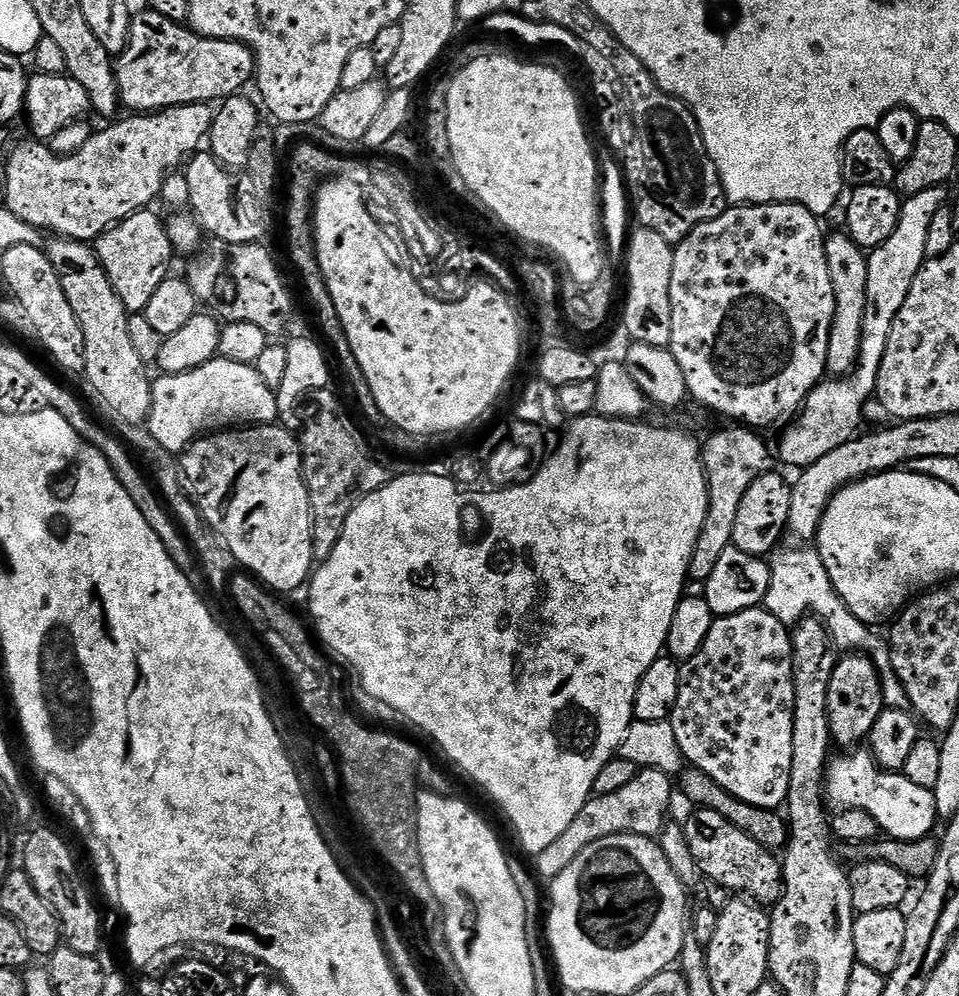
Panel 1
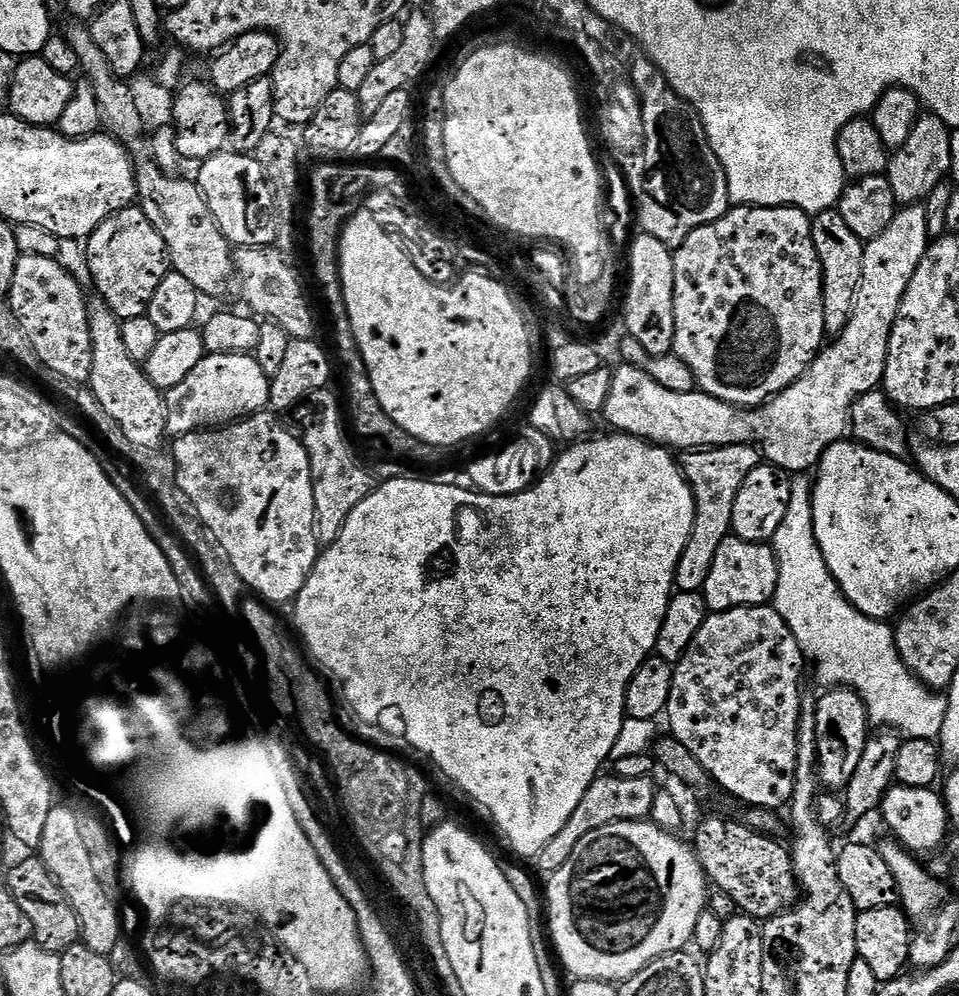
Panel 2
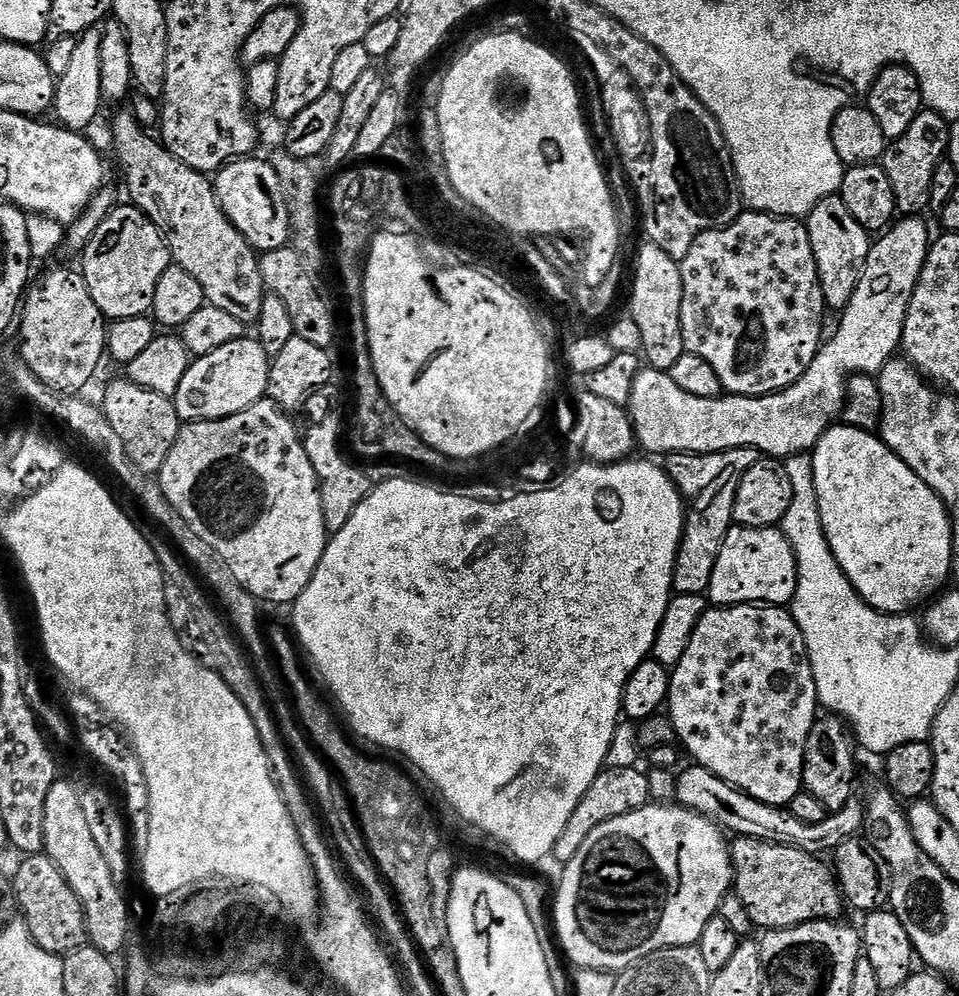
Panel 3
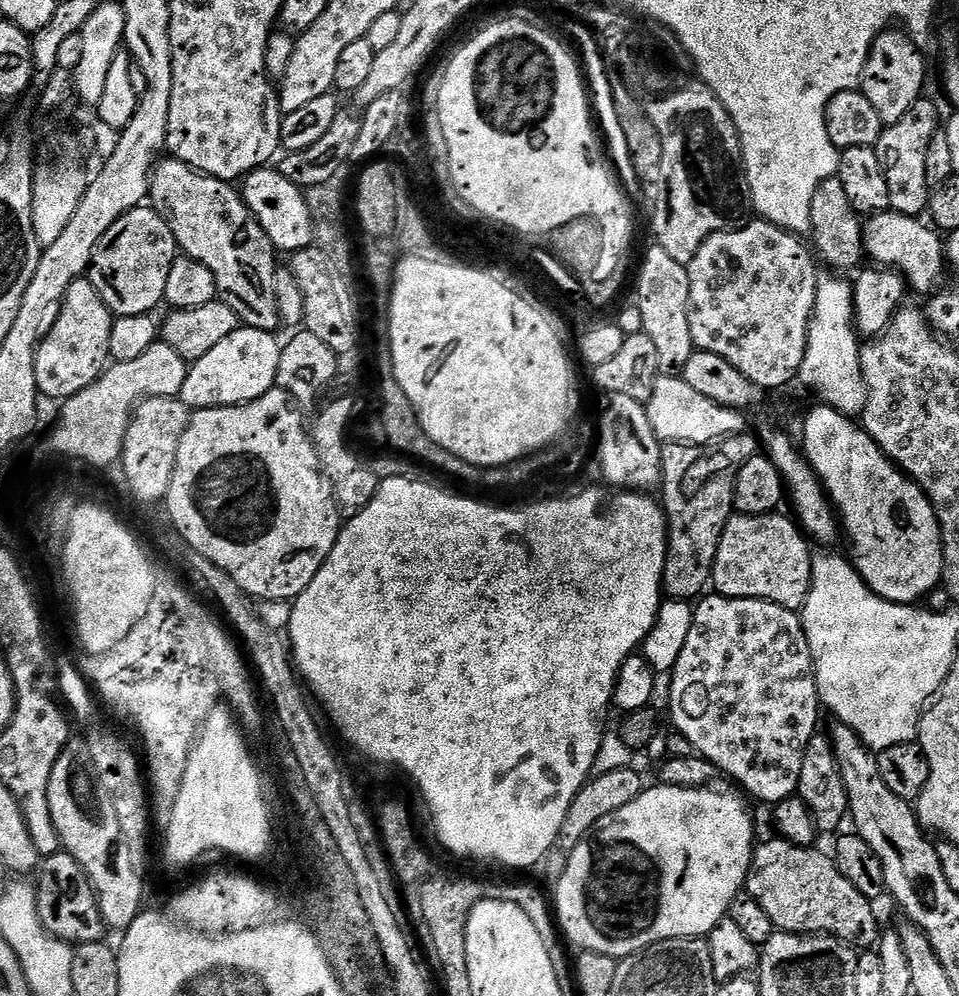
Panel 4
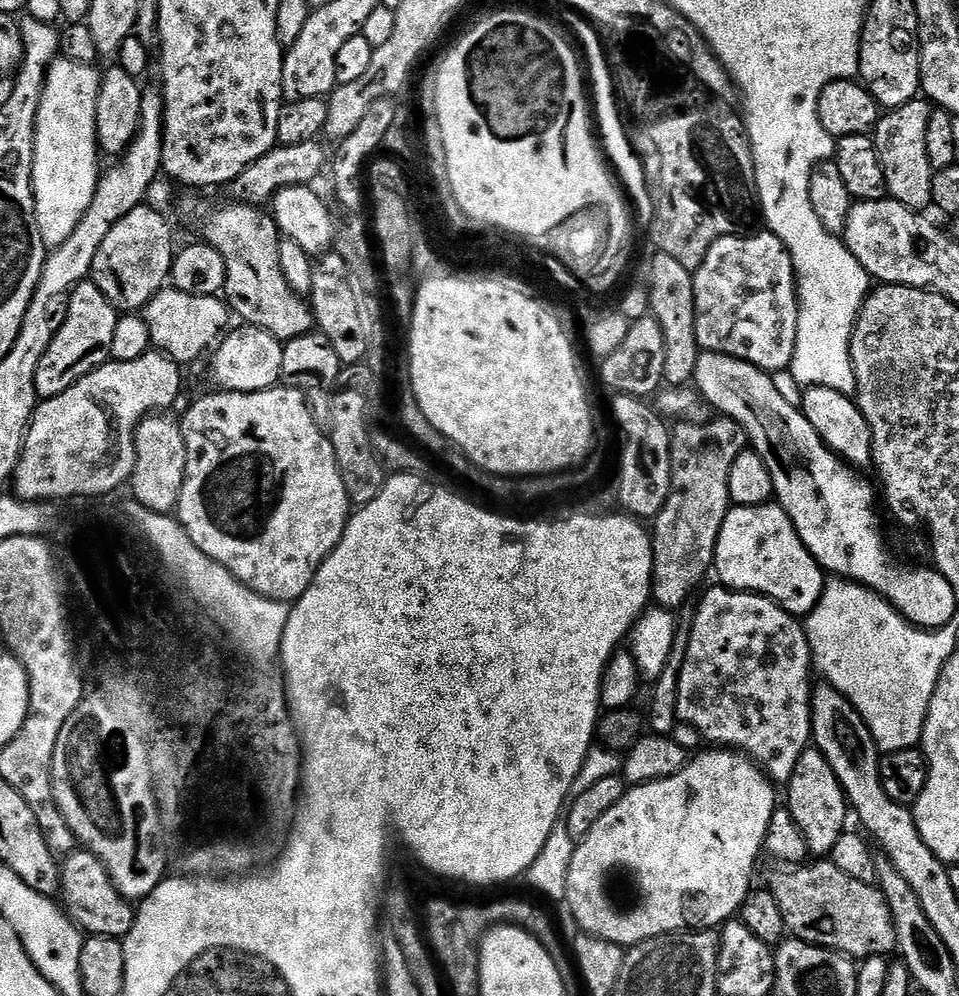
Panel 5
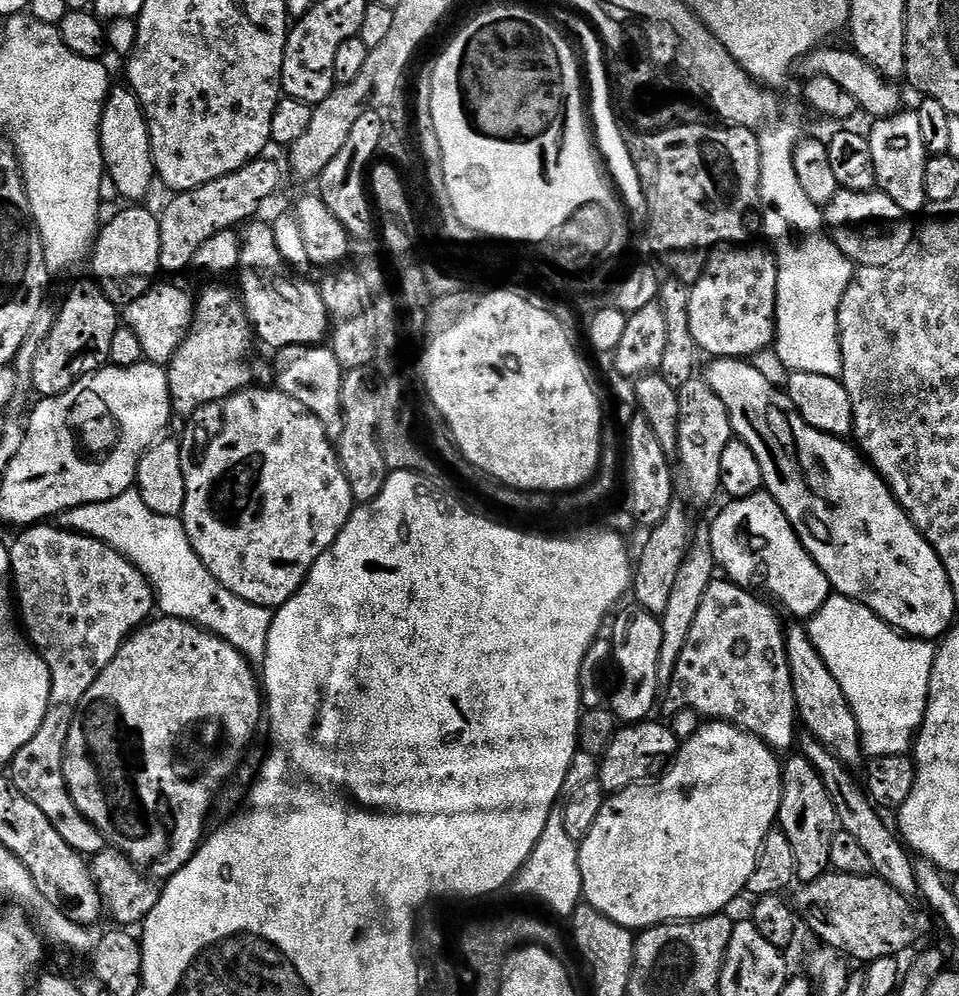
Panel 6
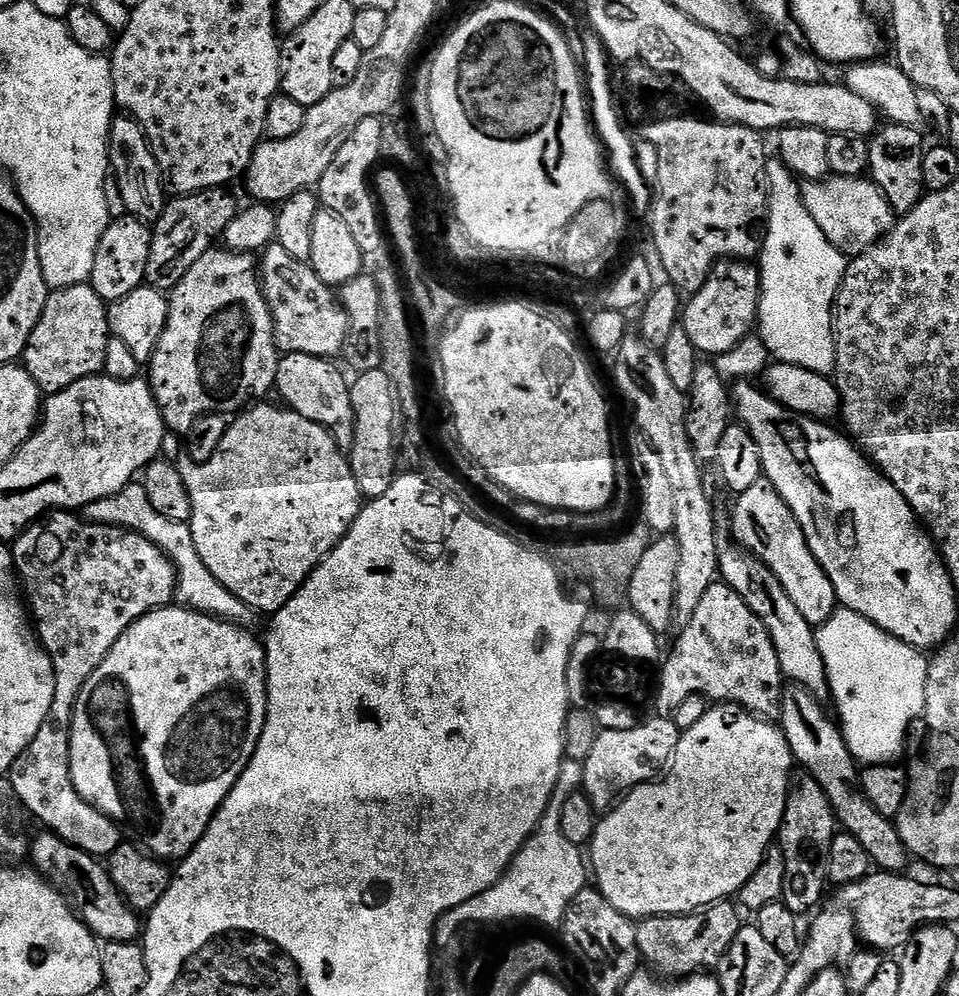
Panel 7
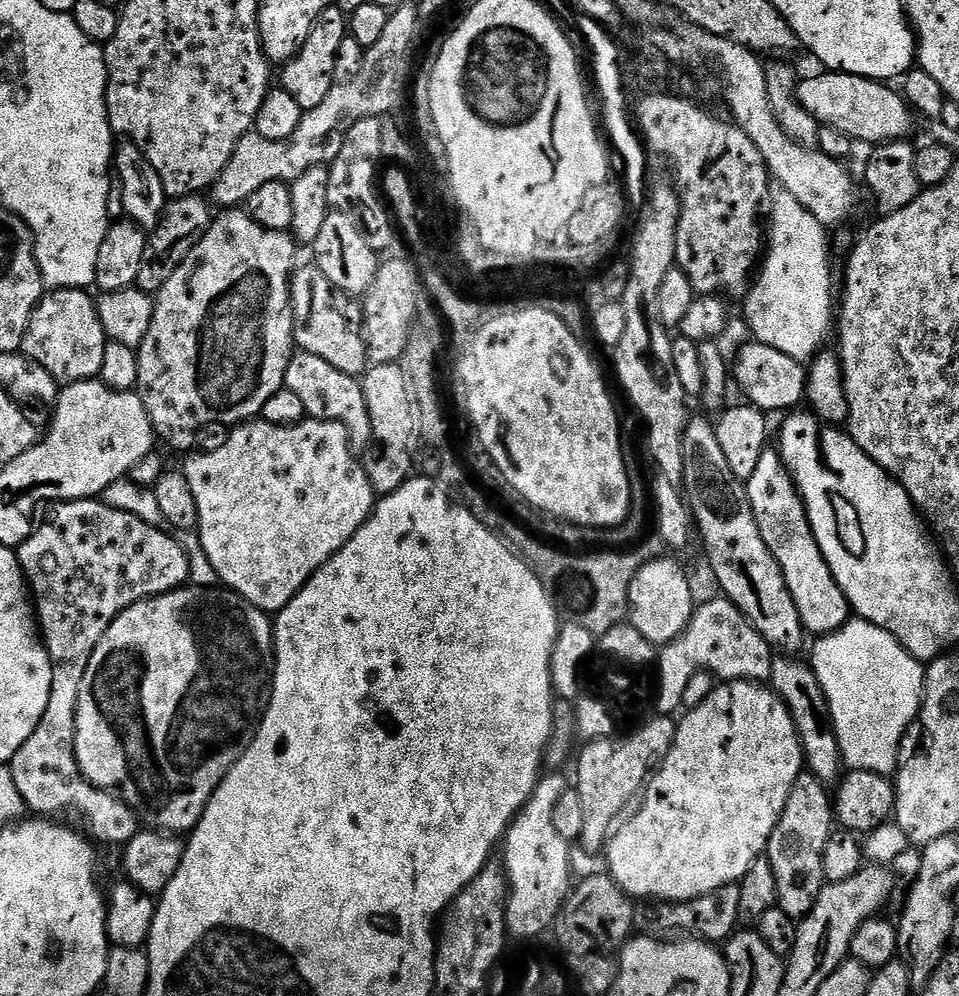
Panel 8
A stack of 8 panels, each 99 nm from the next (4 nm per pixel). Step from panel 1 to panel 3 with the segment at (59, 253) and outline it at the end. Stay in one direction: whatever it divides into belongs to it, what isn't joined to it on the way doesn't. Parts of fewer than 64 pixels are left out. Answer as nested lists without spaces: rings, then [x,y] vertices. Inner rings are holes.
[[[121,378],[112,380],[104,392],[102,407],[110,426],[118,438],[122,438],[122,446],[126,446],[126,454],[130,454],[130,462],[138,466],[138,470],[158,474],[162,470],[162,462],[166,462],[170,454],[170,446],[178,438],[182,421],[176,409],[175,399],[158,394],[154,390],[146,390],[133,380]]]

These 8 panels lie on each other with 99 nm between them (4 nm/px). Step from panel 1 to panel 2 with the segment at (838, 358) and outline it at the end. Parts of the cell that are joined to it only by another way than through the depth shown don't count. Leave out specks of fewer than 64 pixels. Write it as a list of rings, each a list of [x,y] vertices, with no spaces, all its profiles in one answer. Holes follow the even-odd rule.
[[[829,210],[826,212],[817,212],[811,217],[812,222],[812,237],[814,238],[814,250],[818,250],[818,258],[822,266],[822,274],[824,281],[822,282],[822,306],[824,307],[824,331],[829,337],[835,338],[842,334],[842,330],[846,330],[846,326],[852,317],[852,311],[856,305],[856,295],[858,294],[858,286],[862,282],[862,258],[864,257],[865,241],[858,238],[858,234],[854,234],[854,230],[850,230],[850,226],[846,226],[846,221],[842,219],[842,214],[838,210]]]

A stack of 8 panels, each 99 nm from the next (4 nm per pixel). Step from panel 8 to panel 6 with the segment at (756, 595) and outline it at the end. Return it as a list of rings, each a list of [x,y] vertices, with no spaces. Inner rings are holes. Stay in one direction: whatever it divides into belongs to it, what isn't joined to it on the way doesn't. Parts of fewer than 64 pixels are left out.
[[[789,627],[784,633],[786,638],[786,654],[790,662],[790,674],[794,682],[794,698],[796,699],[796,714],[801,725],[806,727],[807,735],[812,736],[830,754],[834,754],[849,766],[856,766],[865,759],[866,753],[860,745],[860,731],[858,722],[854,718],[854,710],[842,694],[842,686],[838,686],[838,678],[830,674],[826,662],[822,662],[822,654],[814,646],[807,627]],[[861,759],[861,760],[860,760]],[[860,760],[860,761],[859,761]]]

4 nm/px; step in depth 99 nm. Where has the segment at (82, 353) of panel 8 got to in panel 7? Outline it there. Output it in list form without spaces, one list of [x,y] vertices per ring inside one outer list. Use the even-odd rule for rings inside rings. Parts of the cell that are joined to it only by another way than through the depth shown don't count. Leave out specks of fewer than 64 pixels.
[[[91,283],[55,289],[34,326],[22,357],[22,367],[34,378],[41,393],[61,392],[74,382],[103,373],[108,330],[108,304],[92,289]]]

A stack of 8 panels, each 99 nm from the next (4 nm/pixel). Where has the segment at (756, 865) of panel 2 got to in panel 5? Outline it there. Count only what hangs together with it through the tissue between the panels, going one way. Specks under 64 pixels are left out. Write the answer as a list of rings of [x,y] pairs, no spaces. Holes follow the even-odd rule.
[[[820,858],[791,870],[784,870],[780,881],[771,885],[770,891],[778,902],[778,910],[782,910],[788,932],[795,939],[817,944],[820,948],[830,948],[834,952],[843,952],[845,956],[851,956],[857,961],[864,960],[867,956],[888,956],[896,952],[894,918],[879,887],[876,884],[857,882],[847,874],[842,874],[842,870],[838,870],[838,866],[834,866],[831,859]]]

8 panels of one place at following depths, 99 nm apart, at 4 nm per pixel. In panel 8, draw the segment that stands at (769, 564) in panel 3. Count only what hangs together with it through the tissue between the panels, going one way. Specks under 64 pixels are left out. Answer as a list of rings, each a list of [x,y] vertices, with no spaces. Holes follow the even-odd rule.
[[[765,450],[762,458],[758,458],[754,474],[750,474],[746,481],[746,487],[762,542],[766,542],[770,554],[774,554],[782,570],[790,598],[794,598],[794,606],[798,606],[805,633],[812,635],[813,632],[813,637],[819,638],[838,631],[850,619],[848,599],[846,594],[842,594],[826,558],[820,552],[804,500],[796,490],[792,475],[784,467],[779,451]]]

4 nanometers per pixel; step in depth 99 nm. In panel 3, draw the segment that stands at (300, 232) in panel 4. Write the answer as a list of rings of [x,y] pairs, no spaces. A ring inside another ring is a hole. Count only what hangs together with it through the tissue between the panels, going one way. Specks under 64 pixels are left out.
[[[237,158],[224,165],[214,176],[214,187],[220,208],[237,230],[251,242],[257,253],[289,247],[292,238],[290,210],[278,174],[267,159]]]

